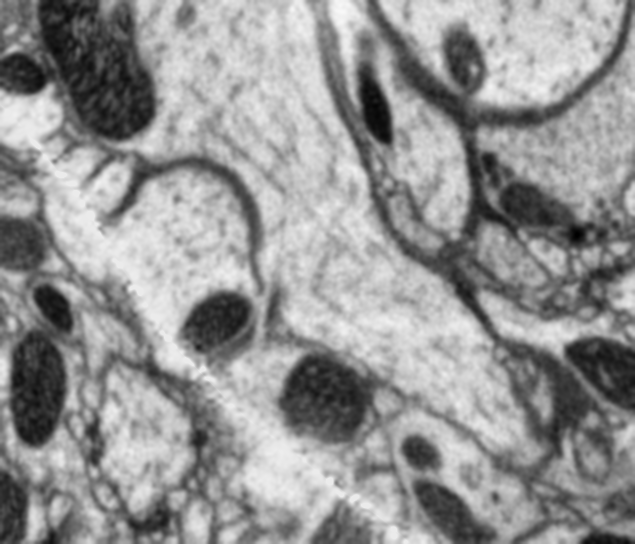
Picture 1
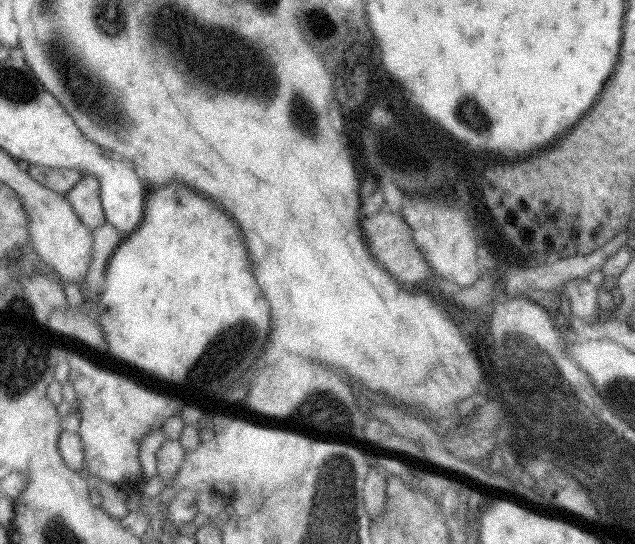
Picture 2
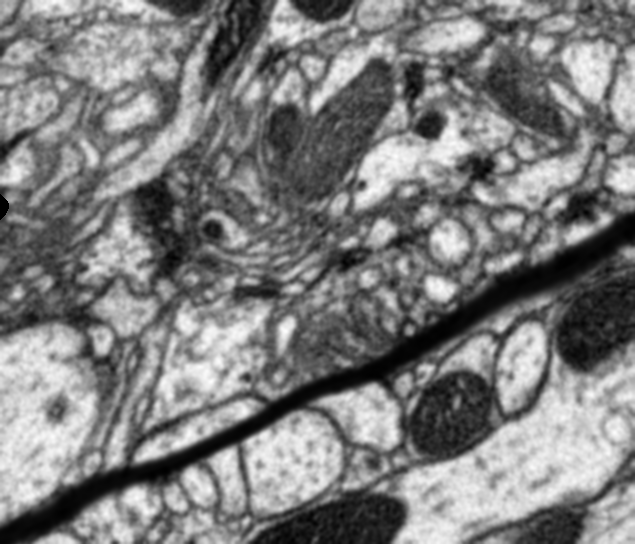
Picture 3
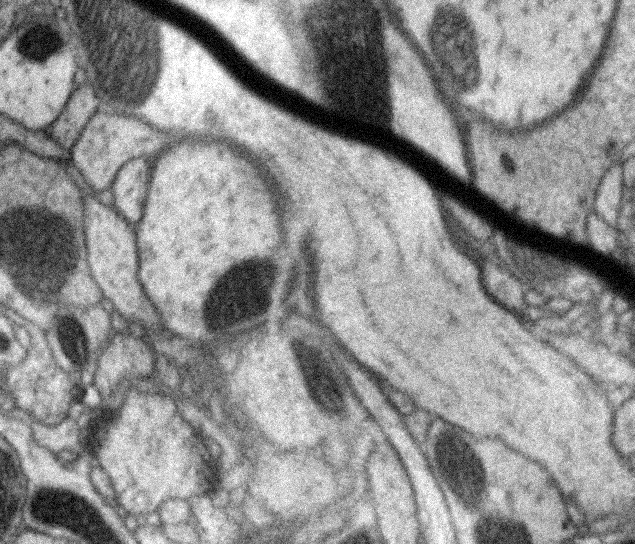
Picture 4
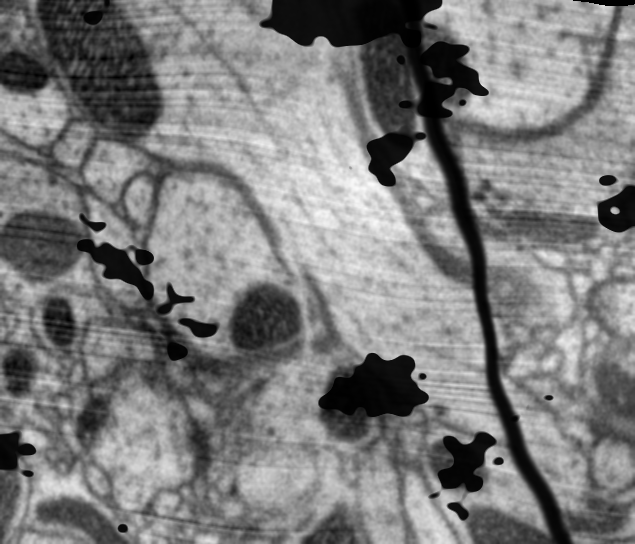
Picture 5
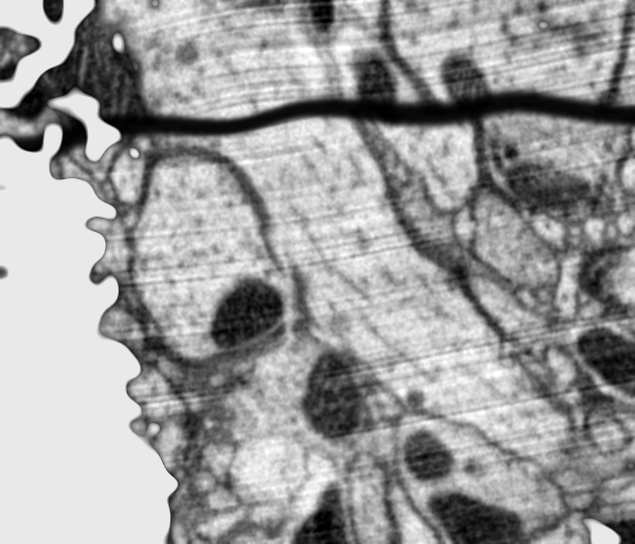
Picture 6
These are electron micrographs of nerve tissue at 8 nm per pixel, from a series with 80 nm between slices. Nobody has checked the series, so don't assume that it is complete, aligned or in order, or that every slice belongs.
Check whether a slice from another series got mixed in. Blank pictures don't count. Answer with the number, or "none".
3

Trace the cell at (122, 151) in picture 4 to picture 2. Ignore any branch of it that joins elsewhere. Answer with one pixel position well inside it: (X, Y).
(85, 198)

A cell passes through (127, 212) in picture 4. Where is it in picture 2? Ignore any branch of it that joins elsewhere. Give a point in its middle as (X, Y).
(18, 116)

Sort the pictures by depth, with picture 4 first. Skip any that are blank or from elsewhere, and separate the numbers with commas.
4, 5, 6, 1, 2

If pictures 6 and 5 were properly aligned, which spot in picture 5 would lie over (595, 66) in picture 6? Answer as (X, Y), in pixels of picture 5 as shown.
(584, 56)

